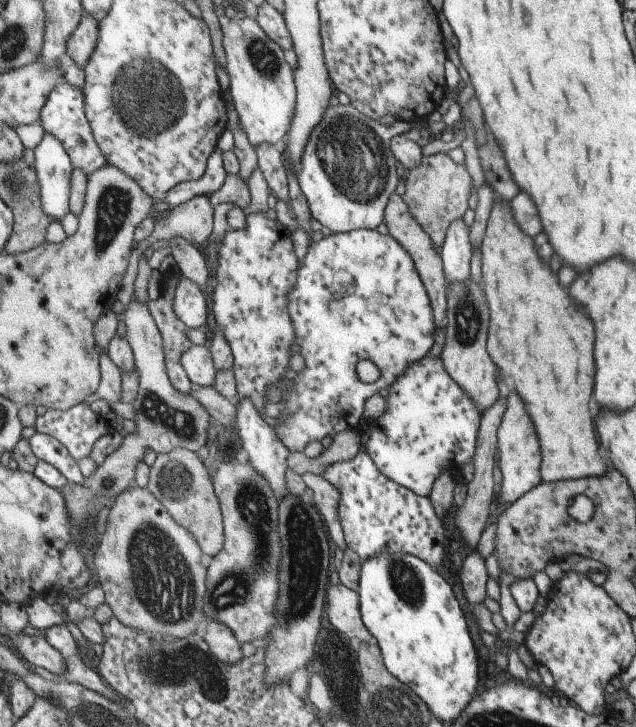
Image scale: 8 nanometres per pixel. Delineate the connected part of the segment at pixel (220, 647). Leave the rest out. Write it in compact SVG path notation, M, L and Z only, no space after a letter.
M207 620L203 640L209 646L211 656L215 656L223 664L235 664L241 660L243 654L239 642L231 634L231 630L215 620Z

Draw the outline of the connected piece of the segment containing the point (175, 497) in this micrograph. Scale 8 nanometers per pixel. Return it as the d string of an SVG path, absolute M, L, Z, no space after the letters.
M173 448L167 454L157 454L149 467L147 490L167 510L167 514L185 528L203 554L215 556L223 544L222 516L212 488L211 478L197 453L186 448Z

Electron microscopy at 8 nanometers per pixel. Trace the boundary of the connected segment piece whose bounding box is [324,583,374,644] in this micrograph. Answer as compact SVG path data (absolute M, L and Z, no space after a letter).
M341 583L329 585L324 597L327 599L327 620L335 630L347 638L373 643L374 638L361 622L356 591L345 588Z

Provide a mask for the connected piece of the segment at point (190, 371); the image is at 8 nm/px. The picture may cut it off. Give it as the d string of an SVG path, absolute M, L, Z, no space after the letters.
M191 345L179 358L181 368L195 387L212 386L216 368L208 348L201 345Z

